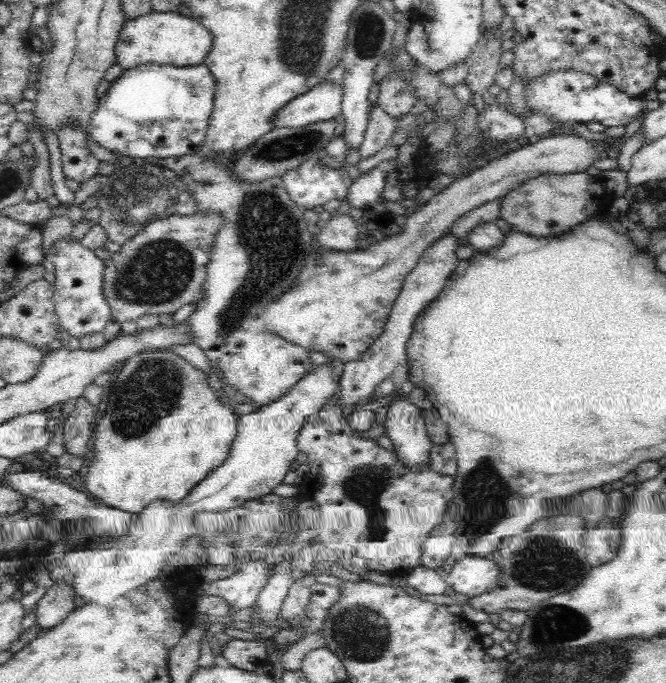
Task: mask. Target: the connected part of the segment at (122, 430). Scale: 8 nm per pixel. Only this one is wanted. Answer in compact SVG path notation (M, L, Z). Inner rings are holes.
M152 349L142 351L132 358L126 359L114 372L114 376L109 386L109 401L105 409L104 418L94 426L92 434L91 452L93 461L88 467L88 476L85 479L88 492L96 498L100 498L105 506L122 510L126 515L139 515L147 508L148 504L155 503L155 500L164 500L166 503L180 503L192 490L204 480L209 472L218 468L226 460L233 440L237 435L238 419L240 414L231 407L231 402L223 402L218 391L213 389L208 382L208 374L202 369L198 369L179 354L167 349Z

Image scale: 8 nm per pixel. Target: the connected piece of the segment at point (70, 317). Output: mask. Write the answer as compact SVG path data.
M66 236L56 240L46 254L54 264L53 301L61 329L68 330L72 336L82 338L92 332L102 332L108 320L111 320L111 308L106 302L102 288L102 273L105 263L91 248L81 244L81 240Z

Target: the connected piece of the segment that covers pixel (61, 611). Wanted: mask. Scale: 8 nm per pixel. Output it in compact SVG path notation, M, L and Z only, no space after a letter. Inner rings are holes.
M54 582L37 602L35 624L42 631L46 631L63 622L75 608L74 597L72 586L68 583Z

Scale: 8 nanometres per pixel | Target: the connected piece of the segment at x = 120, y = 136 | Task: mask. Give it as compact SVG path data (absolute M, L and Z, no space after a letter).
M140 65L124 69L99 98L88 124L89 137L109 152L141 162L146 158L184 156L204 145L216 81L208 66Z

